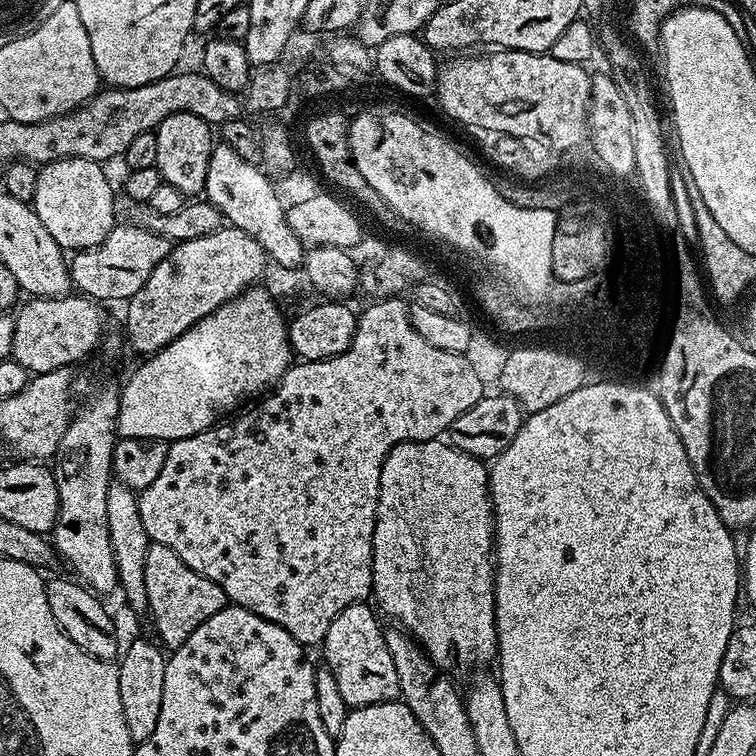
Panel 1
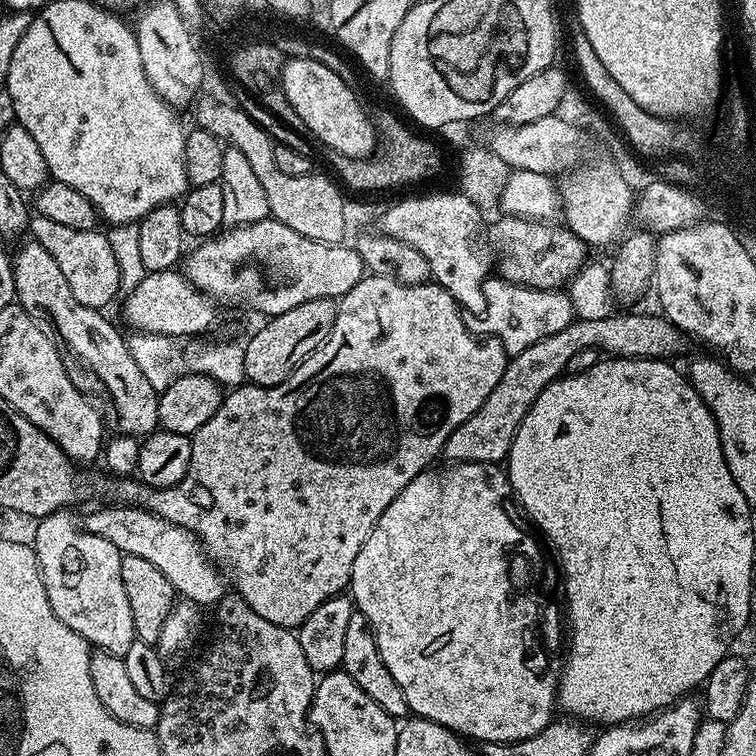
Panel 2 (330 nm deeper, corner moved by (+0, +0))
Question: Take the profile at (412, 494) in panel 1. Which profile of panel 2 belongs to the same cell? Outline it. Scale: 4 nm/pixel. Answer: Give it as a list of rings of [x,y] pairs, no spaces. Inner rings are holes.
[[[453,463],[446,467],[448,468],[441,472],[419,472],[406,486],[406,490],[402,490],[402,494],[398,494],[398,498],[394,498],[394,502],[386,506],[386,510],[382,510],[382,518],[378,518],[374,530],[370,530],[370,538],[366,538],[362,550],[358,550],[358,558],[354,558],[350,596],[359,612],[366,614],[376,635],[378,654],[382,654],[382,662],[386,662],[386,670],[394,674],[398,686],[402,686],[402,694],[406,694],[408,710],[413,717],[438,722],[461,738],[476,740],[472,742],[518,742],[534,738],[534,734],[541,732],[554,719],[552,711],[557,711],[558,708],[560,673],[564,671],[564,589],[559,579],[552,580],[549,584],[540,580],[540,572],[536,569],[540,560],[553,555],[554,549],[543,535],[534,531],[534,525],[527,515],[508,516],[508,500],[504,495],[512,492],[512,484],[508,480],[507,471],[499,463]]]

